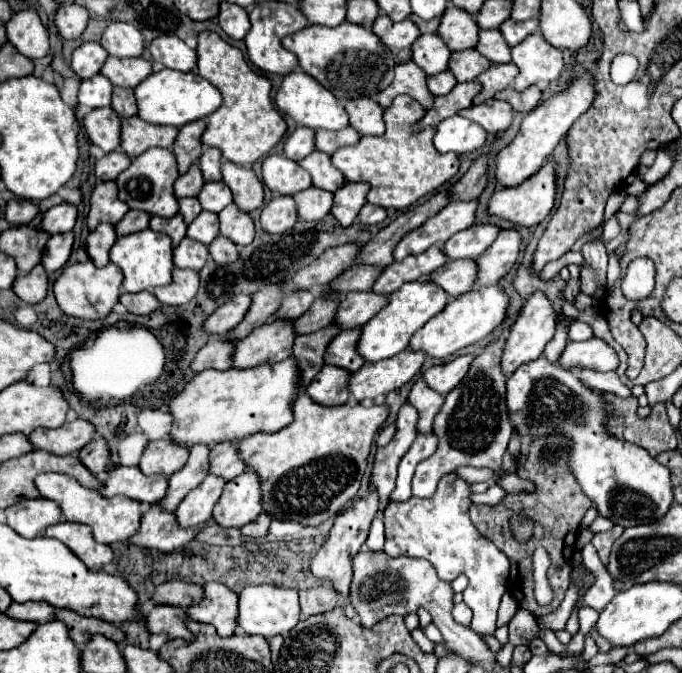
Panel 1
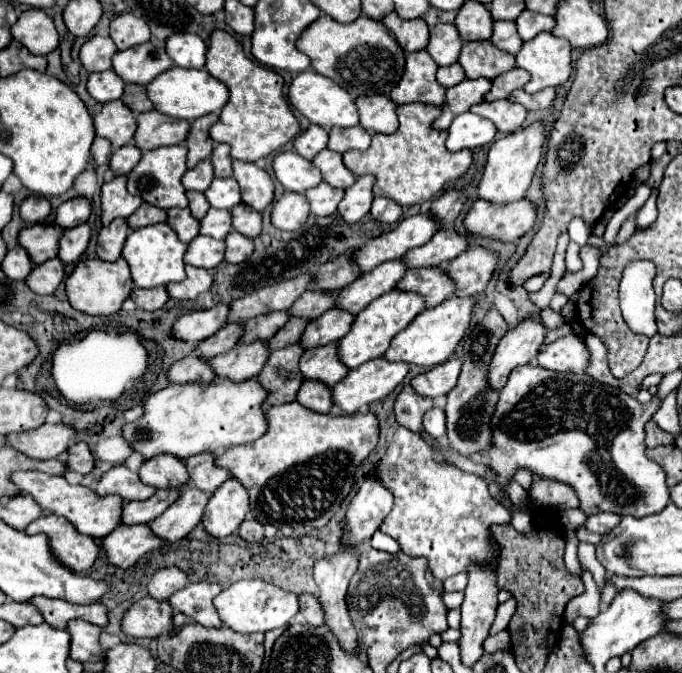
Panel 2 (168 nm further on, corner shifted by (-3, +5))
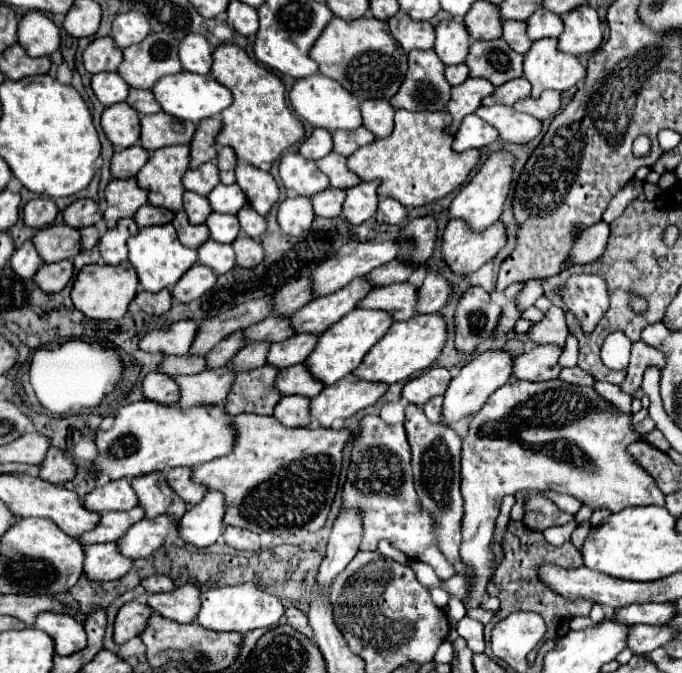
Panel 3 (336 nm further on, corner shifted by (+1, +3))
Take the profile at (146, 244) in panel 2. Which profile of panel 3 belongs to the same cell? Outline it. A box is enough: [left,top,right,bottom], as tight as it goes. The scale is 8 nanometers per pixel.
[128,223,196,293]

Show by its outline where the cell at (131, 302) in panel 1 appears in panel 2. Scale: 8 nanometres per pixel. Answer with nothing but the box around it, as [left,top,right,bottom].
[132,287,168,311]

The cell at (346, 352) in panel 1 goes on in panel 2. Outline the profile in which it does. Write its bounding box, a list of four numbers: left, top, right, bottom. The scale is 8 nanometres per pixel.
[300,343,348,387]

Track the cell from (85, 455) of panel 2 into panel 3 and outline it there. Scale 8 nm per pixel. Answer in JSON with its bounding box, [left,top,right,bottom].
[40,447,78,483]

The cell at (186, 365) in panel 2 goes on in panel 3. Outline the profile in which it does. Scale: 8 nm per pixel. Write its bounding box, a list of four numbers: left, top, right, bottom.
[144,371,180,405]

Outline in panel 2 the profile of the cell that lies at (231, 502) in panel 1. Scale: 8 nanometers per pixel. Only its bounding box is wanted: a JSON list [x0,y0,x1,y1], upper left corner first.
[202,477,248,539]

